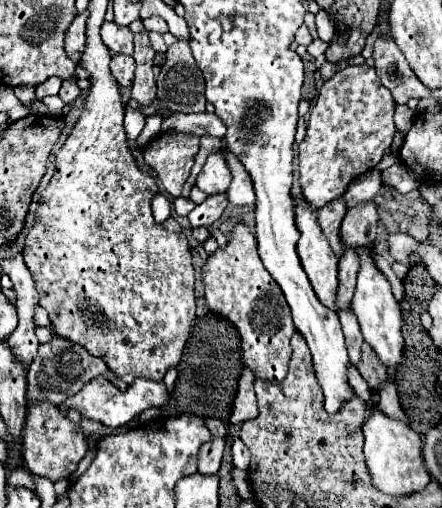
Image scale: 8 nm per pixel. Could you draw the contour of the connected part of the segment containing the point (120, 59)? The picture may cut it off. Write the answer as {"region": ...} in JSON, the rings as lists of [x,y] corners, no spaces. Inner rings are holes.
{"region":[[[116,55],[110,61],[110,71],[114,75],[114,79],[120,83],[120,87],[130,87],[134,81],[134,59],[128,55]]]}

